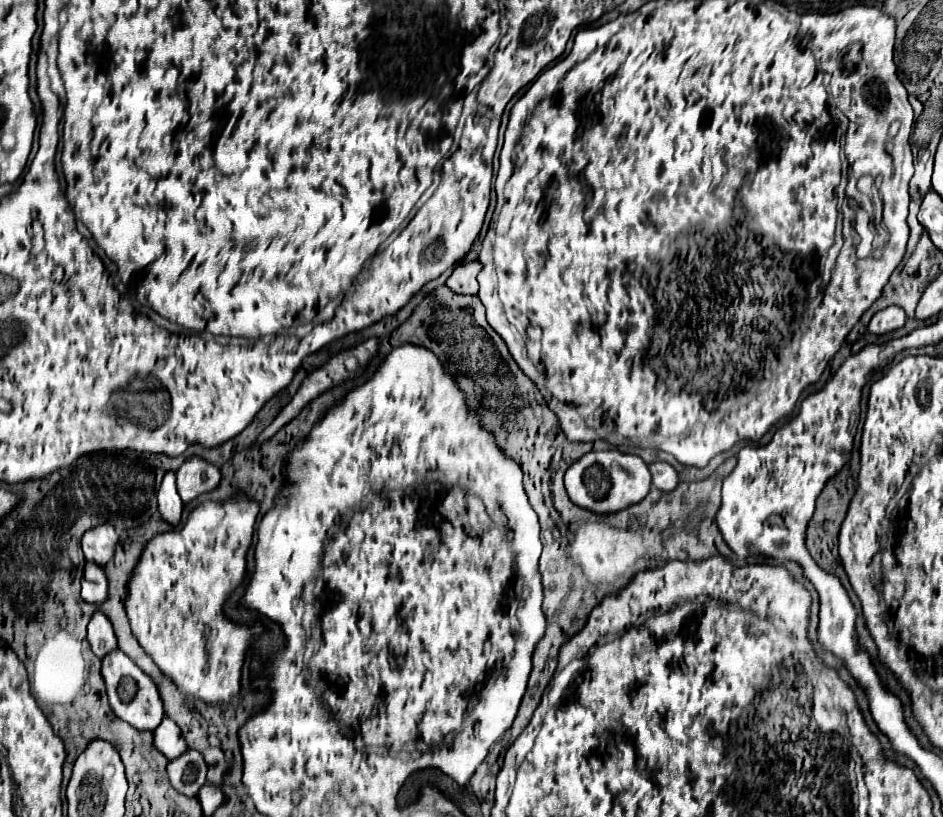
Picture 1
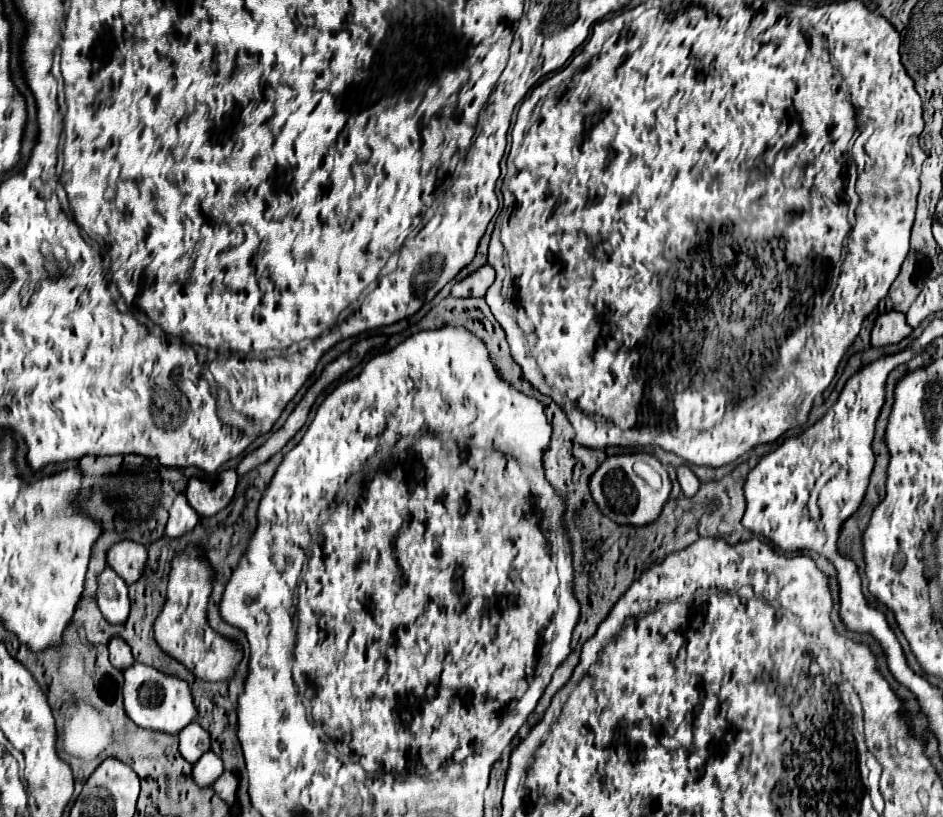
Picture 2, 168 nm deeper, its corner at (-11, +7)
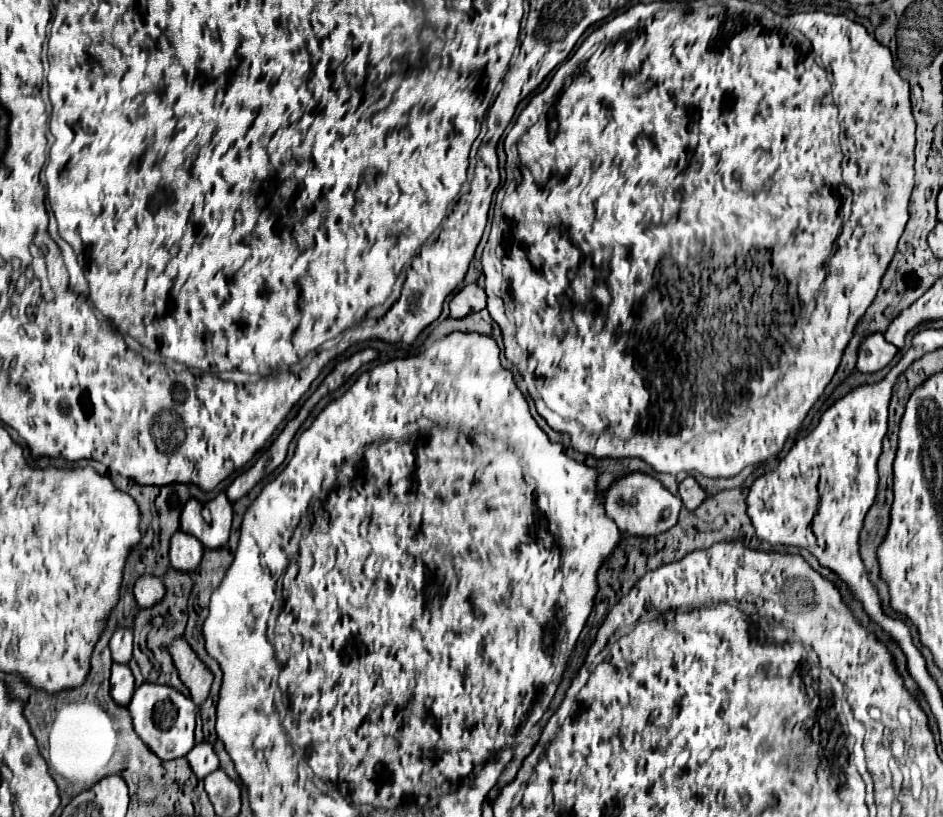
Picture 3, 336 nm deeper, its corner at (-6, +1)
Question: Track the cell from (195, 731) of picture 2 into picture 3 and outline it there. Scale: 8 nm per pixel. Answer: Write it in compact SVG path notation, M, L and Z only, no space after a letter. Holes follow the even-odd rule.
M207 741L197 743L197 745L185 755L185 759L189 761L189 767L193 769L193 773L195 773L199 779L207 777L209 773L213 773L213 771L219 767L219 759L217 759L213 747L211 747Z

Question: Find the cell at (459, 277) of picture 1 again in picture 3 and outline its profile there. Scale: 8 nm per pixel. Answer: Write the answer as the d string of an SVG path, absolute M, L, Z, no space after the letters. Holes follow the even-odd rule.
M477 283L465 285L453 299L451 299L451 317L465 317L469 313L481 311L487 305L485 289Z

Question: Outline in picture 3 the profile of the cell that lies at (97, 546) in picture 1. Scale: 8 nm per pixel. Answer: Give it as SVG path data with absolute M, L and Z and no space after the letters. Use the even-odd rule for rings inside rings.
M141 575L133 585L133 593L135 593L139 607L147 609L147 607L155 605L155 601L159 601L159 597L163 597L163 583L155 575Z

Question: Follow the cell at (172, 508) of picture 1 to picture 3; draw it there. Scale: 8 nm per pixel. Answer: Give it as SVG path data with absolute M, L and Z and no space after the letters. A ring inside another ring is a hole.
M177 529L171 537L169 545L169 561L171 567L183 569L183 571L195 571L201 561L201 549L203 545L183 529Z

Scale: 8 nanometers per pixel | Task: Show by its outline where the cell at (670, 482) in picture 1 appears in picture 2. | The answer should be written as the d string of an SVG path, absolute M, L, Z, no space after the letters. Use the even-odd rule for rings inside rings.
M684 465L678 467L678 481L680 481L680 487L682 487L686 497L696 495L696 491L700 487L700 481L698 481L698 477L688 467L684 467Z

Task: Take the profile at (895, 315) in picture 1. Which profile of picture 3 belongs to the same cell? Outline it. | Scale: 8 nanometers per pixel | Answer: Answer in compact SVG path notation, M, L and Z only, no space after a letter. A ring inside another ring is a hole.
M883 331L871 333L869 337L863 339L863 343L859 347L857 369L863 371L863 373L879 371L879 369L883 369L897 355L897 351L899 349L885 339Z

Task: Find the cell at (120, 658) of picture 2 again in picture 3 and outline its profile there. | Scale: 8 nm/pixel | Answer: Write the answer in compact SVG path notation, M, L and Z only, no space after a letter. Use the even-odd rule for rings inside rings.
M113 663L111 665L111 697L127 707L127 701L131 701L131 693L133 693L133 675L129 671L127 665L121 665L121 663Z

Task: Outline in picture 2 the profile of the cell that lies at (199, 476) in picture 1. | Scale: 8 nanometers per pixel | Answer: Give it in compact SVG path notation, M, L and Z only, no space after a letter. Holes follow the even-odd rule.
M238 477L220 479L214 483L190 479L188 489L186 489L186 499L200 517L212 517L224 507L228 507L228 503L234 499L236 481Z

